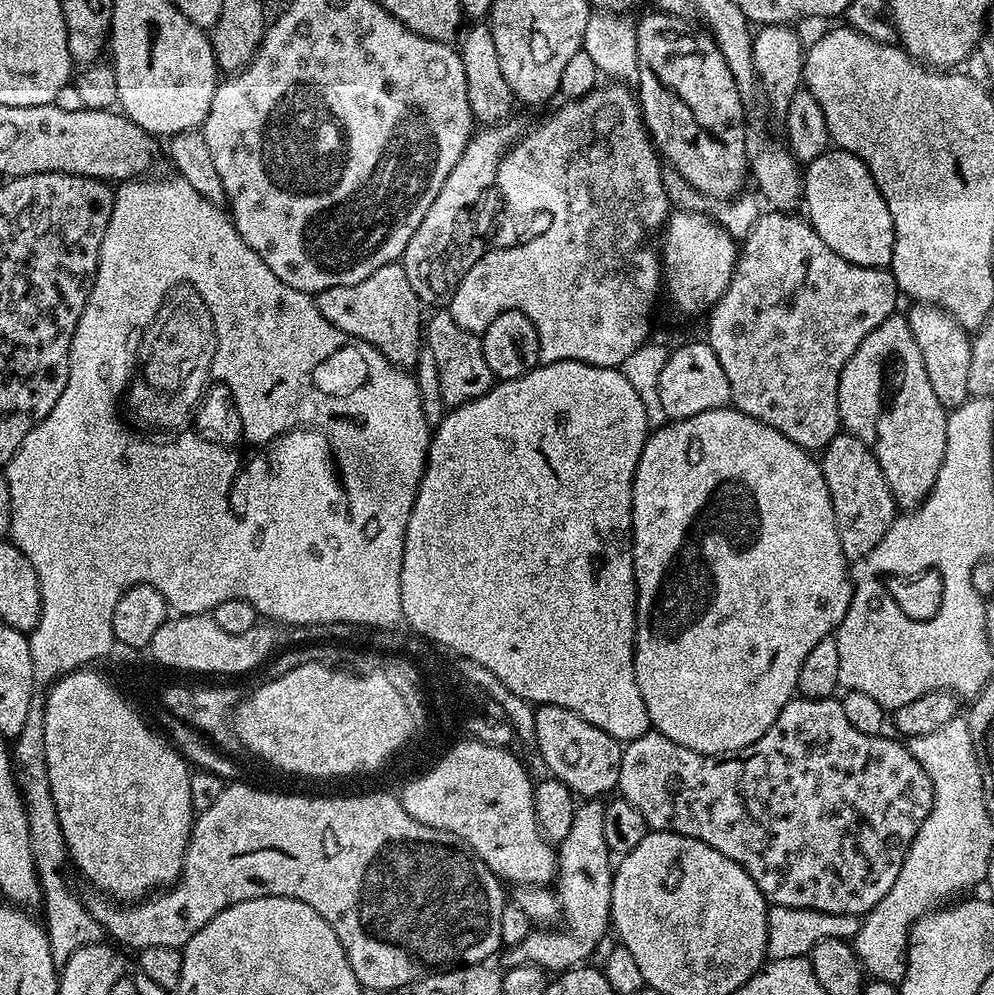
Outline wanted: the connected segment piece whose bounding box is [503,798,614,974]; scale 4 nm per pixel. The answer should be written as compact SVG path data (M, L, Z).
M588 798L577 803L574 822L566 838L558 841L554 891L560 900L564 929L561 932L533 930L526 939L511 945L503 953L505 969L533 964L549 974L559 974L567 968L583 965L587 961L584 959L599 946L604 931L609 931L614 860L606 846L606 834L602 831L604 806L605 801L600 798Z

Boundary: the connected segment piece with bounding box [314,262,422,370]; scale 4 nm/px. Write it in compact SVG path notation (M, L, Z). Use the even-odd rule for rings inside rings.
M403 263L378 266L370 278L354 282L354 286L330 286L314 296L322 318L338 330L374 346L396 368L415 369L422 347L422 305L410 287Z

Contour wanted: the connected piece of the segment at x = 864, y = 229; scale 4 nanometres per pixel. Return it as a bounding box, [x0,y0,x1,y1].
[802,150,894,268]

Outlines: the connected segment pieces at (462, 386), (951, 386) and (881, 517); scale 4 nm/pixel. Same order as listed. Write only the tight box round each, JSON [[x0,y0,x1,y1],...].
[[426,310,494,409],[906,302,972,410],[820,434,898,562]]

